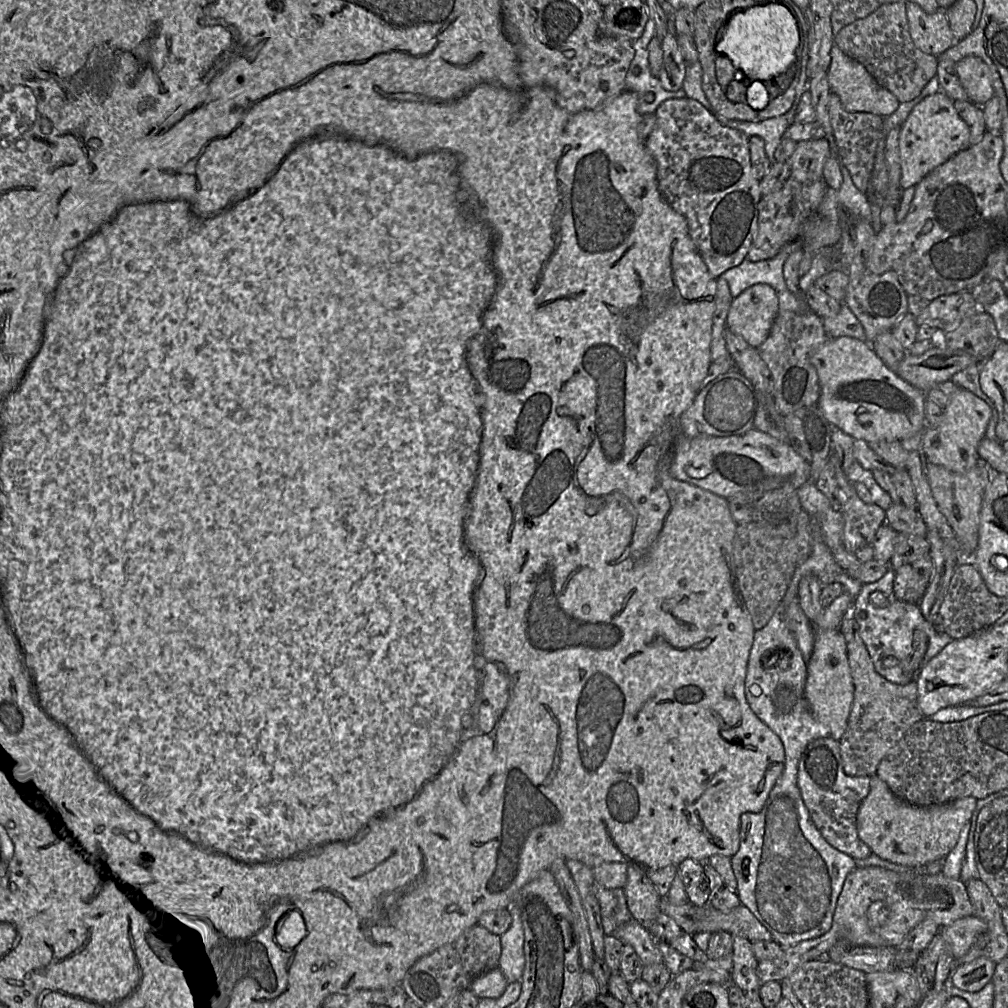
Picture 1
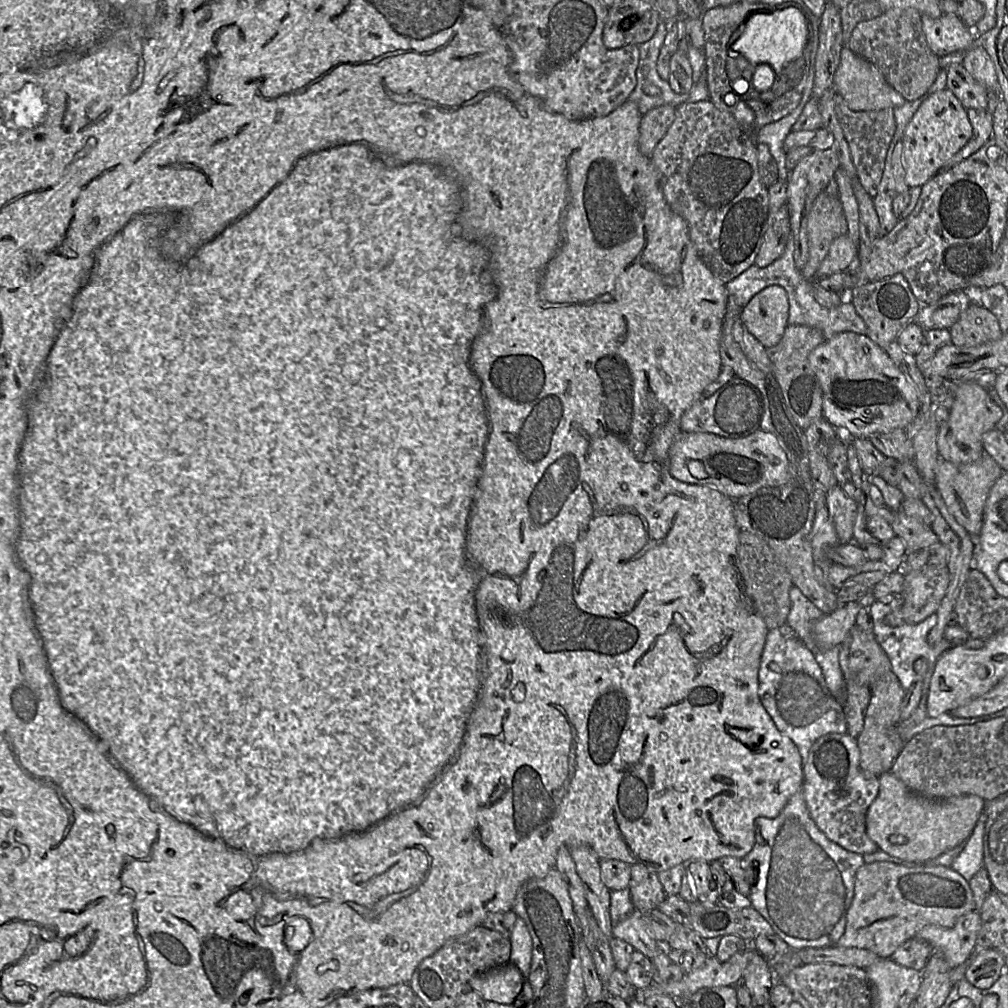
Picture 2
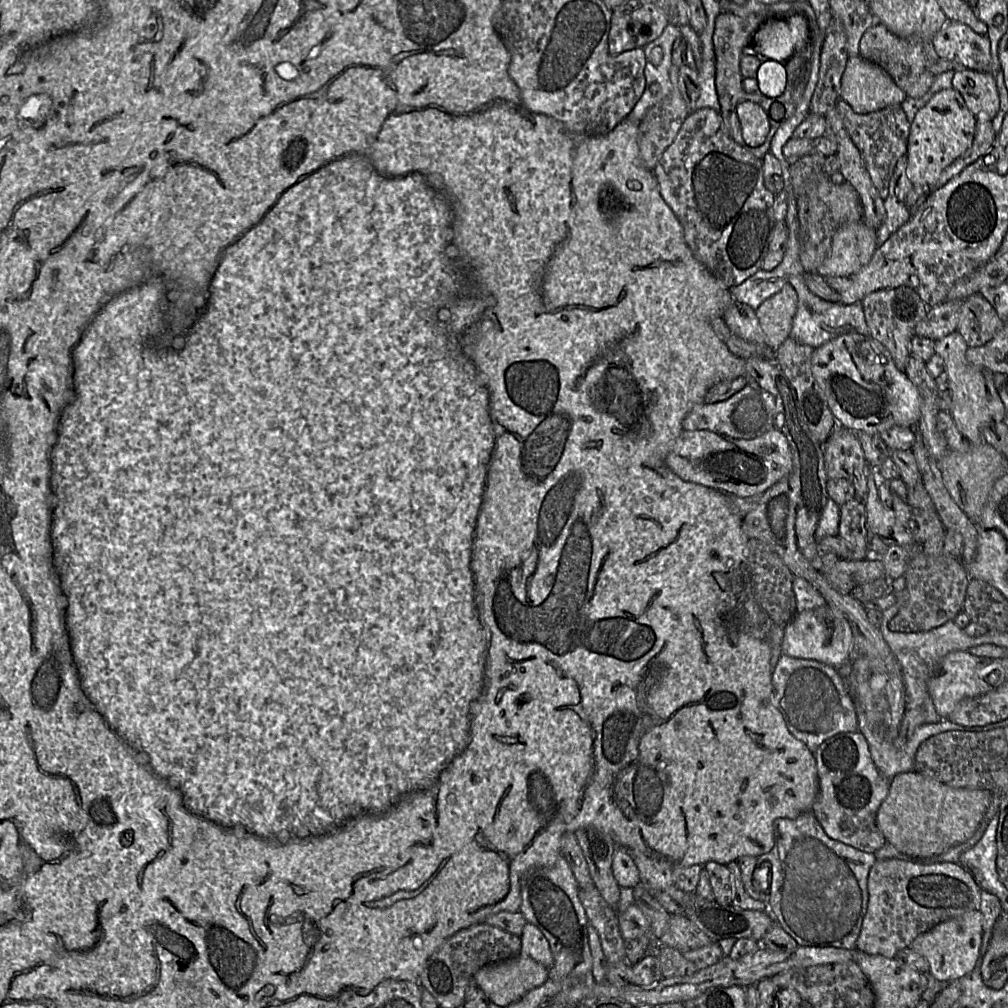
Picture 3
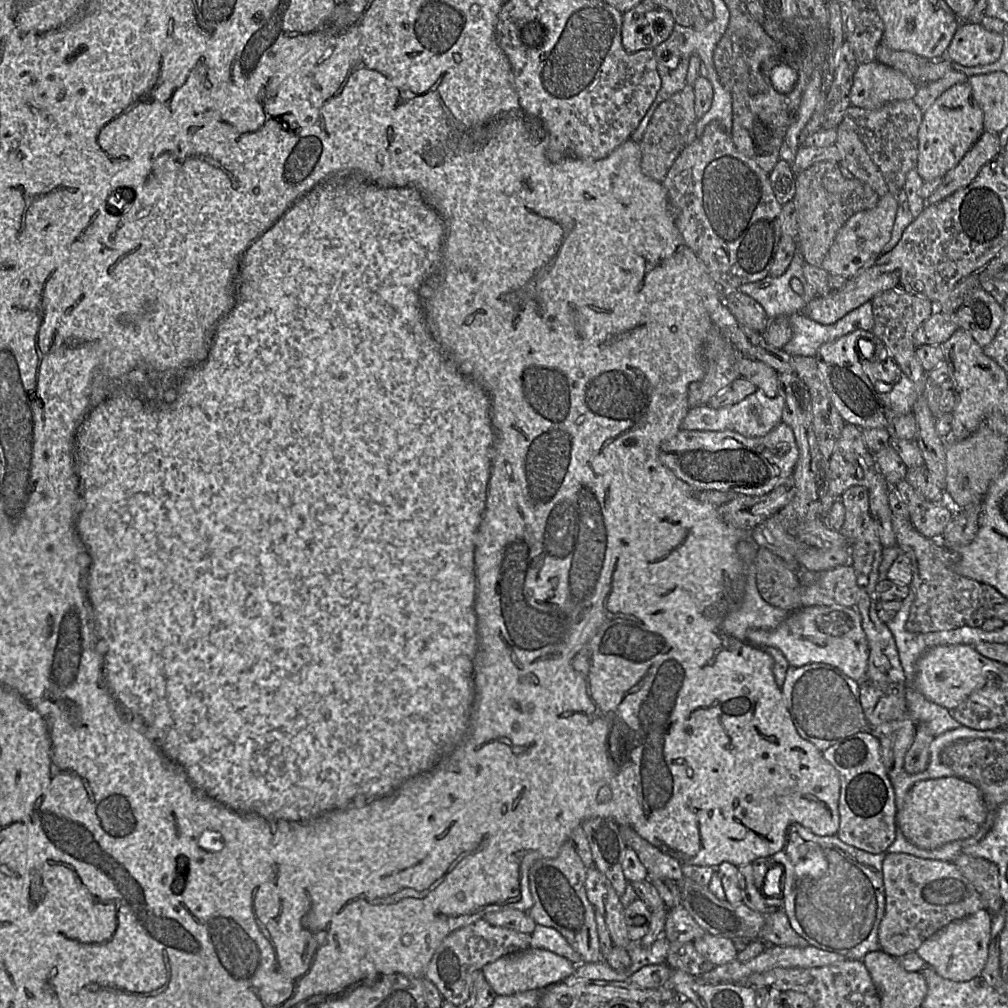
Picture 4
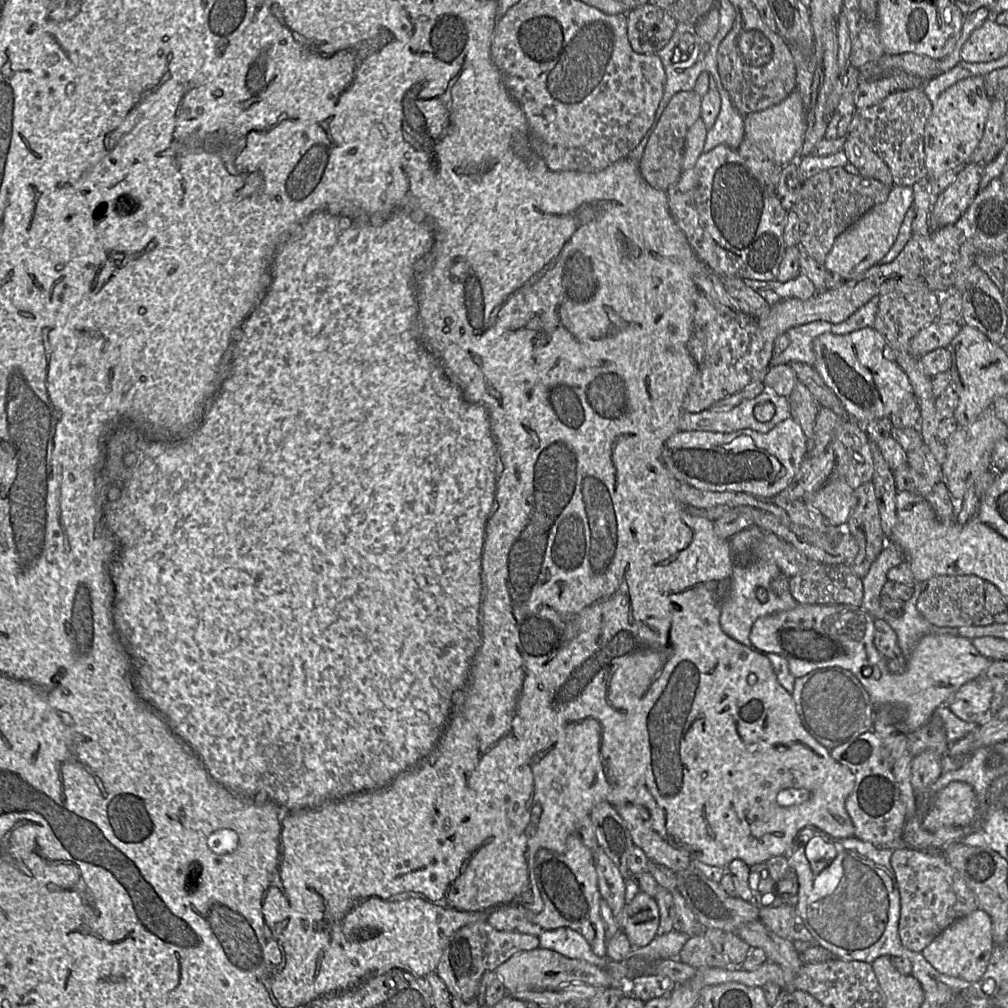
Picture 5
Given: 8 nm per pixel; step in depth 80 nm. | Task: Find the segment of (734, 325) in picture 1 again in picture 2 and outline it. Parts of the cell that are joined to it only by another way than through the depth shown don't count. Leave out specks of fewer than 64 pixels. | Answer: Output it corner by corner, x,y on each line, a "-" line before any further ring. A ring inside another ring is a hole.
777,285
764,288
741,308
740,319
765,348
776,345
788,326
787,292

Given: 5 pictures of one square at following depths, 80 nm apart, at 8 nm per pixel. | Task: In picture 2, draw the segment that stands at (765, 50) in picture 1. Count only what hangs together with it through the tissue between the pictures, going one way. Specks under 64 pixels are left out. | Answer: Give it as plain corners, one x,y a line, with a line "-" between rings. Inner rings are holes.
785,7
764,10
770,10
770,13
762,12
751,15
742,26
742,29
733,33
730,39
730,49
745,57
755,66
758,64
770,65
777,74
785,62
801,55
807,37
807,23
805,17
797,8

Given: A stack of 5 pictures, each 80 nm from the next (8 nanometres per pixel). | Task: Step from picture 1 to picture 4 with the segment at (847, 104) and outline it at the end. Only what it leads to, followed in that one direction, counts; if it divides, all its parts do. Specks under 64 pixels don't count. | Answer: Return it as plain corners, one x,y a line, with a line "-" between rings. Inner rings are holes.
872,61
858,64
849,97
853,106
870,110
893,101
912,99
917,91
918,86
902,72

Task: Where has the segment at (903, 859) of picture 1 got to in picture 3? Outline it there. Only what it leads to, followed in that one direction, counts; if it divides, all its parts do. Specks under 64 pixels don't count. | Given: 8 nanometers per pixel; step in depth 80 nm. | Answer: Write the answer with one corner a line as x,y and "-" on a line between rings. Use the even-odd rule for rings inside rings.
917,772
901,773
888,781
889,789
876,816
886,843
911,857
928,859
967,841
984,822
992,793
955,788

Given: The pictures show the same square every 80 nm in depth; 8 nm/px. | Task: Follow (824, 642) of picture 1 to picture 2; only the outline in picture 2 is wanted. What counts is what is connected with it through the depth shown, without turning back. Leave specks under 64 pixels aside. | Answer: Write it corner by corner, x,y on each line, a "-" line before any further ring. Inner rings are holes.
854,624
839,647
839,663
846,683
846,698
842,702
847,732
857,737
864,726
865,711
880,723
892,724
900,719
901,705
905,697
897,677
892,671
888,655
879,645
872,632

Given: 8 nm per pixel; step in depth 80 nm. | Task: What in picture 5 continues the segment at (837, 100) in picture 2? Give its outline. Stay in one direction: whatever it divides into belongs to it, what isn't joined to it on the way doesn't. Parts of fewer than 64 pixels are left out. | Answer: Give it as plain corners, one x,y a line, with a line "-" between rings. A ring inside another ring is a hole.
915,87
891,93
874,106
856,108
848,134
862,140
887,164
894,186
911,187
927,177
924,128
932,105
922,87

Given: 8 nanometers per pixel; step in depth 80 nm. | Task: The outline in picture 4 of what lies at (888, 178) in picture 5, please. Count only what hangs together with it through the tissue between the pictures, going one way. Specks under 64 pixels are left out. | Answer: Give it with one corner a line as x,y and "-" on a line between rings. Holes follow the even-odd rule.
842,123
835,131
835,144
841,155
840,165
847,168
854,178
869,185
880,198
886,195
888,187
884,177
858,135

